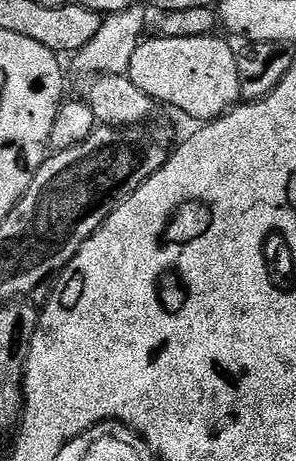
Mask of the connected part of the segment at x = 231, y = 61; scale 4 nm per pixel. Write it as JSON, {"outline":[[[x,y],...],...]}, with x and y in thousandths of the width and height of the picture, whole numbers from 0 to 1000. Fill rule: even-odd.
{"outline":[[[524,76],[497,89],[476,87],[439,130],[429,167],[517,221],[571,228],[635,254],[652,254],[662,267],[726,262],[733,254],[753,254],[774,236],[787,234],[814,217],[811,182],[804,180],[804,137],[797,134],[801,108],[780,106],[760,82],[743,76],[699,80],[557,80]]]}

